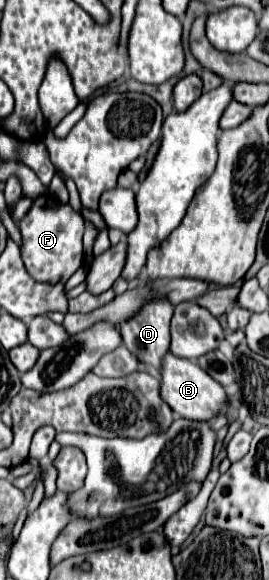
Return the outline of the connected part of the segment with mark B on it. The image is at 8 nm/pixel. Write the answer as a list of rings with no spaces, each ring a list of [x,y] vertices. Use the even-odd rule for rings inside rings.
[[[167,353],[163,357],[161,389],[159,391],[161,391],[161,399],[167,401],[171,411],[183,419],[209,421],[227,405],[227,395],[225,395],[223,387],[211,375],[207,375],[197,363],[191,363],[187,359],[179,359],[171,353]]]

